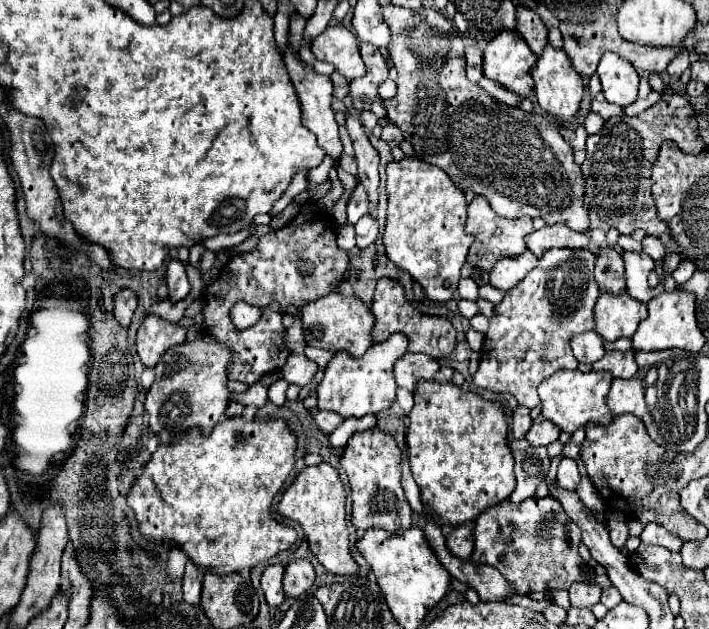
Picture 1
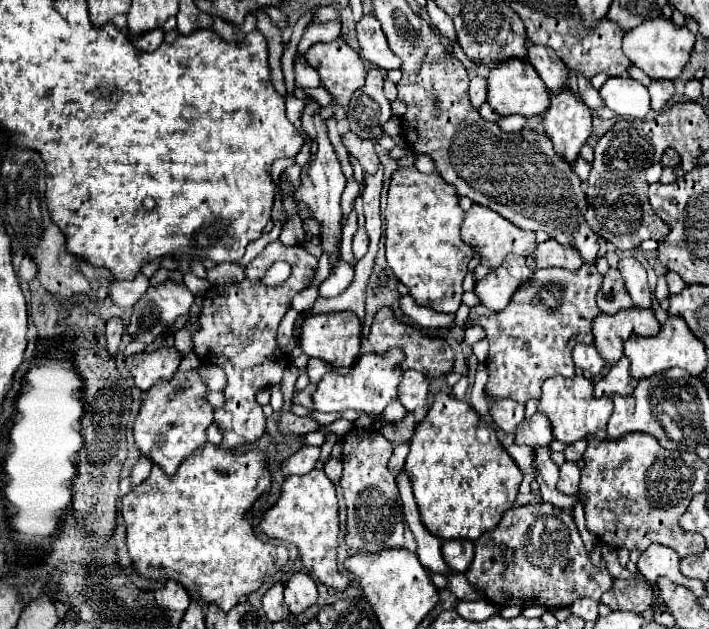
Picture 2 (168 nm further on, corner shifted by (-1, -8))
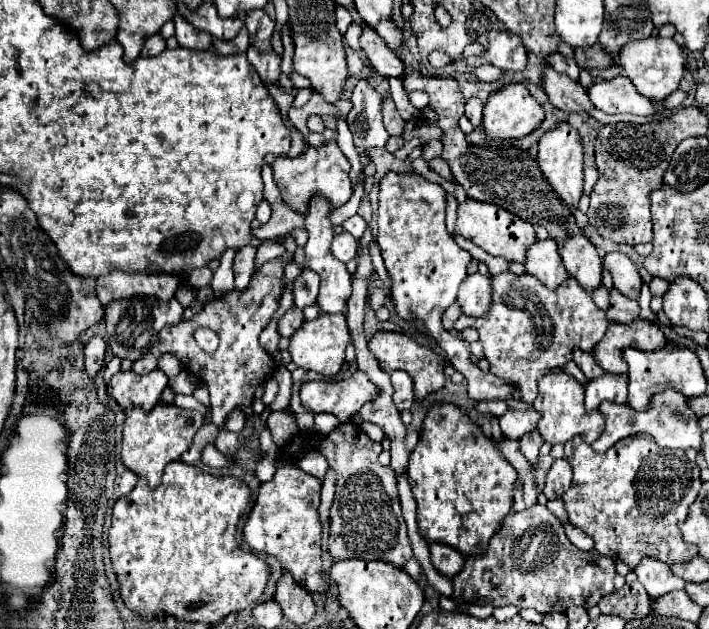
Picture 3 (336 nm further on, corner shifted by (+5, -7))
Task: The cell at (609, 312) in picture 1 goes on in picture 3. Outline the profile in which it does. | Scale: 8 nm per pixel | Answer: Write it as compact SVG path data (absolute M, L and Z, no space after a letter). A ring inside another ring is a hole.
M646 319L632 321L630 325L610 323L606 335L594 347L594 359L606 373L620 375L628 371L626 359L622 355L624 347L636 347L640 351L658 351L662 349L662 345L666 345L664 331Z

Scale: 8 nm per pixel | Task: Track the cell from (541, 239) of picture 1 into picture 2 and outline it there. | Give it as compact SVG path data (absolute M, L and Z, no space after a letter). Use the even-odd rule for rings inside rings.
M546 240L542 244L536 246L536 250L526 258L528 266L532 270L538 268L548 268L548 266L560 266L560 268L568 268L568 270L578 270L584 262L580 258L580 252L572 246L564 246L556 240Z

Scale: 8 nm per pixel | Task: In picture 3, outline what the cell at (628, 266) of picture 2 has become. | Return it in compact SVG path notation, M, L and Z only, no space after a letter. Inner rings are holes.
M606 253L604 265L614 279L614 287L622 295L626 295L630 299L638 299L642 279L640 279L640 273L638 273L636 265L632 263L632 259L624 253Z

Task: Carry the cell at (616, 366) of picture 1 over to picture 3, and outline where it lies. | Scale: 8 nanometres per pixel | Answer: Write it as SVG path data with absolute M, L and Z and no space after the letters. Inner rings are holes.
M604 373L596 381L586 385L586 411L598 409L602 401L626 403L628 397L628 375L610 375Z

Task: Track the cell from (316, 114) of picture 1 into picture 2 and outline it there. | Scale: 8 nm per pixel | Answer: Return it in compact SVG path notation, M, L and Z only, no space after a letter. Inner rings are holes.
M312 98L306 100L304 110L302 110L302 130L308 134L308 138L312 140L312 156L310 162L302 168L302 184L296 190L296 198L306 202L306 206L312 210L314 218L322 224L322 250L328 254L338 252L340 246L340 220L342 220L342 208L340 208L340 196L342 190L346 186L346 176L342 172L340 160L332 148L332 142L328 138L328 128L326 128L326 120L320 118L320 104Z

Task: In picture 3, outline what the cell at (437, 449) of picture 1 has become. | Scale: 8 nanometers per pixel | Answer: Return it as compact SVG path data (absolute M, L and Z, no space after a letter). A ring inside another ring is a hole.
M442 403L434 405L422 427L422 437L410 455L408 463L410 487L418 505L418 529L420 535L430 543L442 543L456 549L462 555L478 555L490 537L500 529L502 519L512 511L512 495L516 483L514 467L502 459L494 441L468 419L468 415L456 405Z

